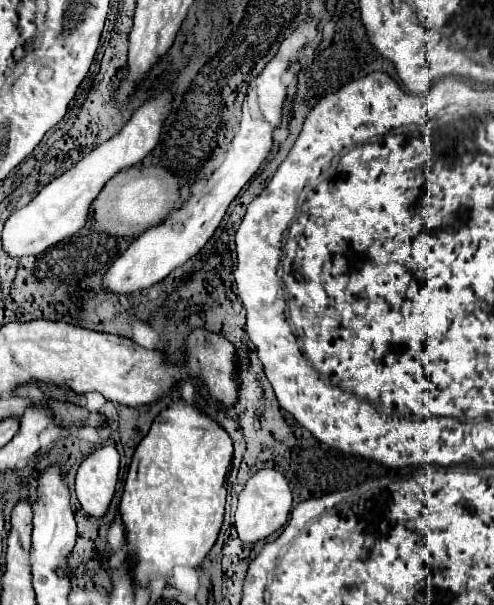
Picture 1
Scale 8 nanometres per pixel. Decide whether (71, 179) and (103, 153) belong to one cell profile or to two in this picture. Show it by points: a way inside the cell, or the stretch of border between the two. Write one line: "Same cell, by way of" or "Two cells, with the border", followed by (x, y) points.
Same cell, by way of (87, 170)

